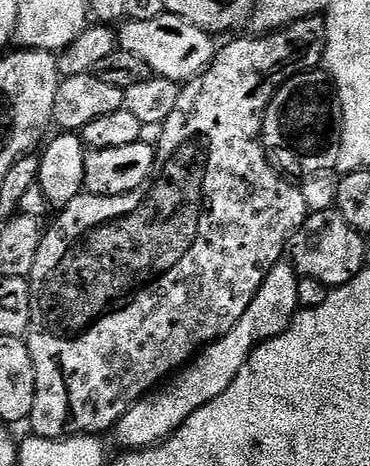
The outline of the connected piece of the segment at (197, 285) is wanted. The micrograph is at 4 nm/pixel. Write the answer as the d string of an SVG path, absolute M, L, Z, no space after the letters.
M307 16L288 25L287 28L267 34L249 35L249 40L232 40L221 47L212 65L197 79L183 85L178 106L170 114L164 126L164 133L156 148L156 171L146 190L139 188L127 192L125 196L93 196L82 194L74 202L63 205L60 217L47 225L38 250L38 262L30 283L34 293L34 315L32 326L26 337L30 358L36 371L36 397L34 410L30 417L31 431L47 440L63 440L69 436L95 436L111 433L116 423L135 406L143 396L160 387L173 374L180 371L195 357L196 353L207 348L214 340L220 340L246 314L258 286L266 282L266 274L285 259L290 238L306 222L310 215L308 200L289 182L270 166L264 157L262 133L264 115L276 91L290 78L301 76L303 72L319 69L324 64L326 50L326 26L324 16Z

